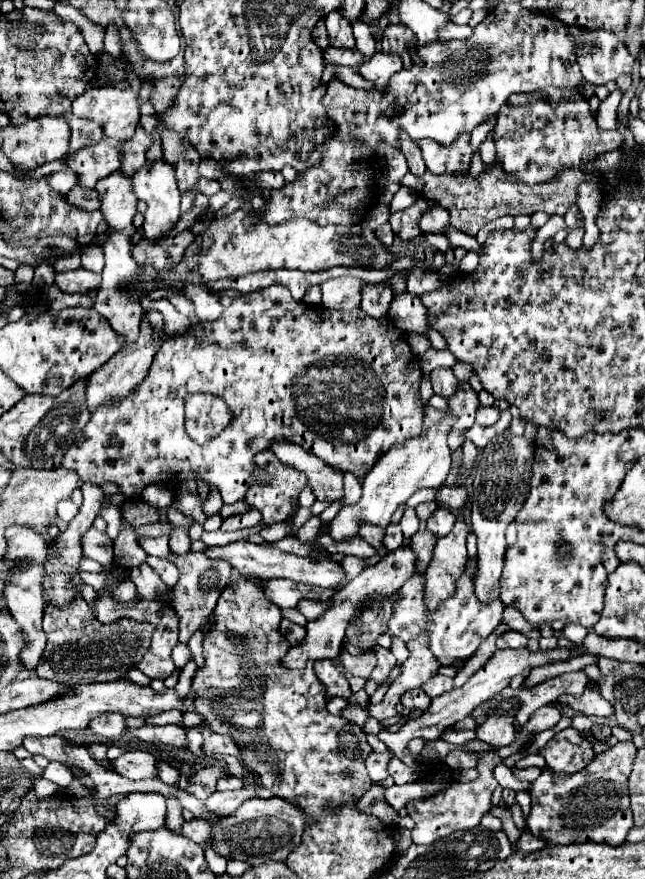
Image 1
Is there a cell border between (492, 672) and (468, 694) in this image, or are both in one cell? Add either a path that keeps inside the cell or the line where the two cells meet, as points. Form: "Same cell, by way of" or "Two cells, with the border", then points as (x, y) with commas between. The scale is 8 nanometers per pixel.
Same cell, by way of (485, 686)

